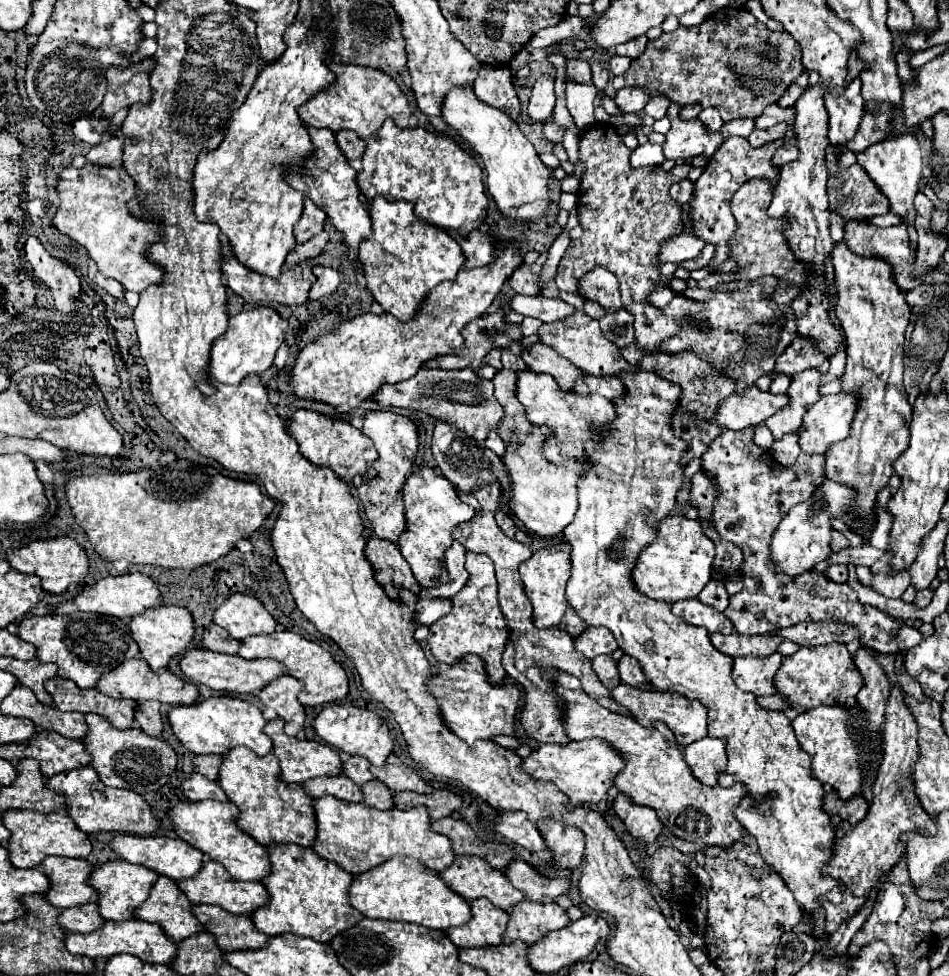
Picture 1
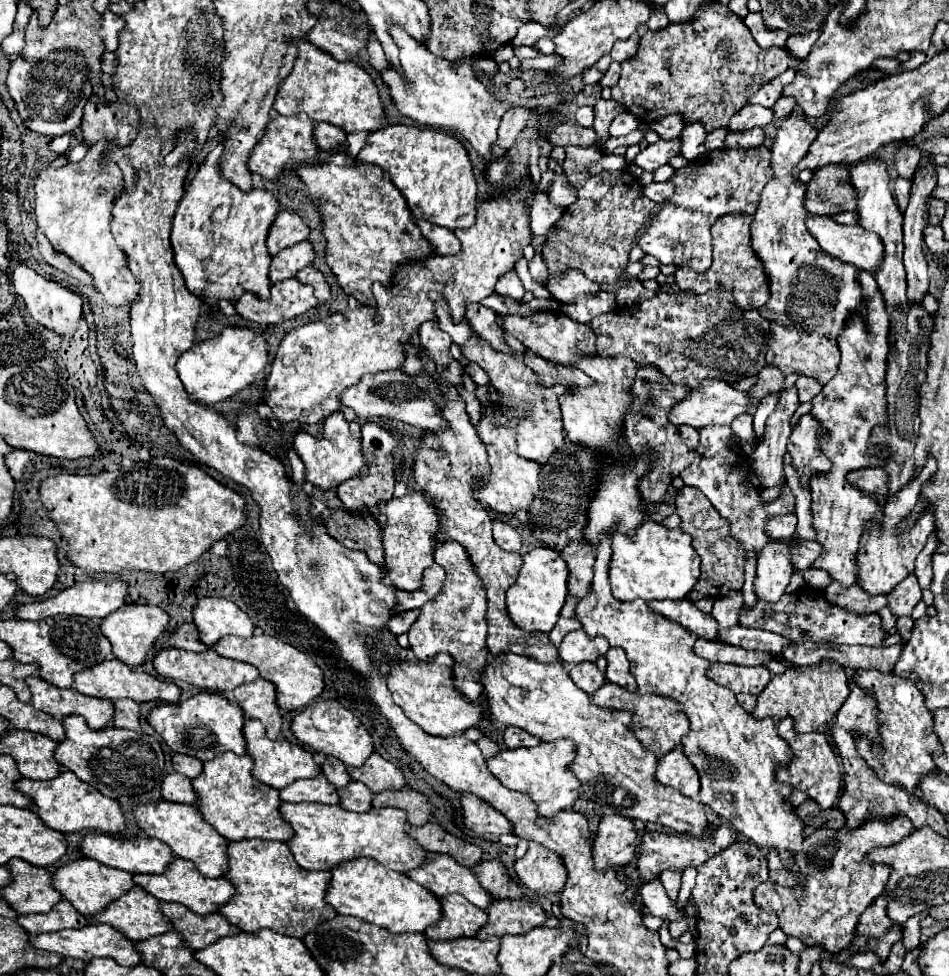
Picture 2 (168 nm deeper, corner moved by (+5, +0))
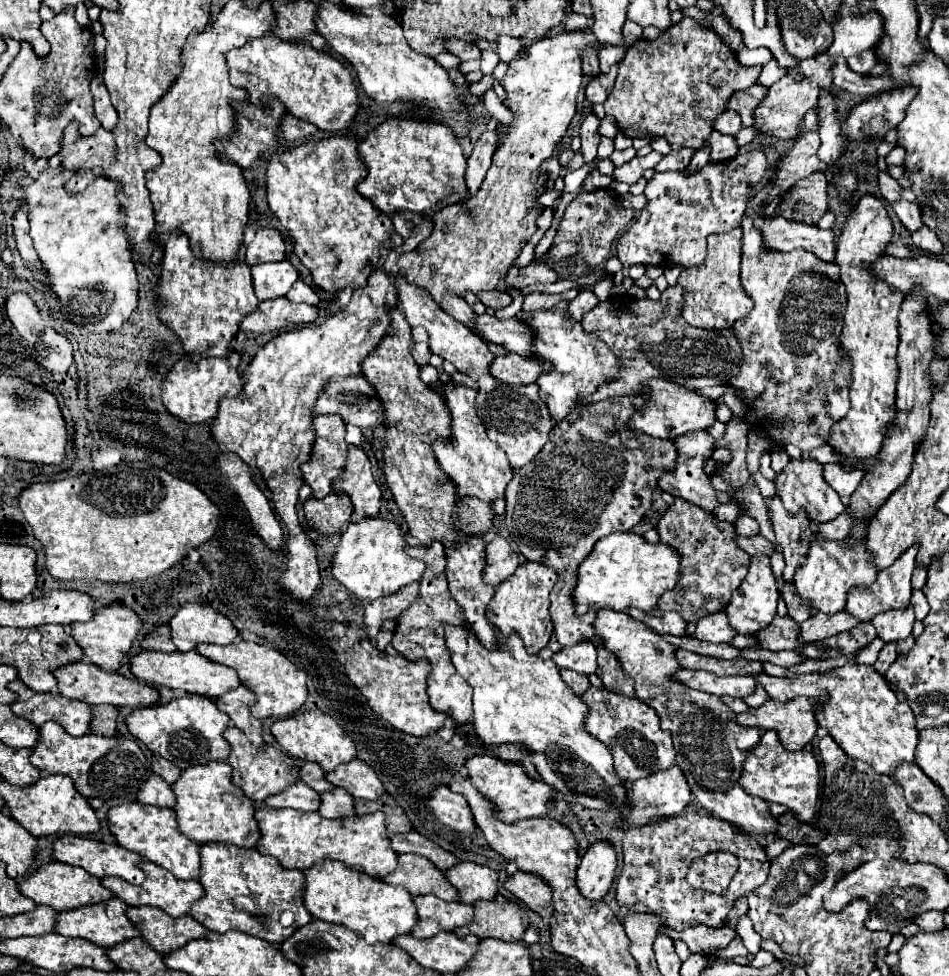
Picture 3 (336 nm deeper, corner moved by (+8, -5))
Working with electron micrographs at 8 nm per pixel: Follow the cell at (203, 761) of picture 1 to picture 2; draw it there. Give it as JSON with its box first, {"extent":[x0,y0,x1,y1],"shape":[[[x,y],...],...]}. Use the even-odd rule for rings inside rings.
{"extent":[172,755,202,779],"shape":[[[172,755],[172,767],[174,767],[174,771],[194,779],[194,777],[198,777],[198,773],[202,769],[202,761],[196,761],[194,757],[188,757],[188,755]]]}

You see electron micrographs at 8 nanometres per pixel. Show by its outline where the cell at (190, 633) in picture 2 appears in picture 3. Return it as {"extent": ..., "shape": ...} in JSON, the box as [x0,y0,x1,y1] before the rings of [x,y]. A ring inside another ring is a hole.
{"extent":[141,624,175,652],"shape":[[[163,624],[159,626],[155,632],[151,632],[143,642],[141,646],[145,650],[157,650],[157,652],[173,652],[175,646],[173,646],[173,640],[171,640],[171,634],[169,634],[169,624]]]}

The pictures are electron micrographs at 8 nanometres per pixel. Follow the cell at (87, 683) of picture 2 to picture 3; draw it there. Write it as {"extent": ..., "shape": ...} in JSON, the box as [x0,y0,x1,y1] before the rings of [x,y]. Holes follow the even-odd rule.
{"extent":[55,662,161,708],"shape":[[[75,662],[71,666],[63,666],[55,674],[57,674],[59,694],[61,696],[73,698],[73,700],[81,700],[81,702],[91,704],[91,706],[97,706],[97,704],[113,704],[113,706],[141,708],[141,706],[159,704],[159,698],[161,698],[159,692],[157,692],[157,688],[153,688],[151,684],[129,680],[129,678],[125,678],[121,674],[111,674],[111,672],[101,670],[99,666],[85,664],[85,662]]]}

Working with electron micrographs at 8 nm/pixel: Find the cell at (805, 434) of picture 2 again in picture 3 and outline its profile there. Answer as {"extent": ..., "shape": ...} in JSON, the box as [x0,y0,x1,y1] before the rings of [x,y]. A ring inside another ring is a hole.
{"extent":[775,460,845,522],"shape":[[[789,460],[789,464],[783,468],[781,476],[775,478],[775,486],[777,486],[777,494],[781,496],[785,508],[789,512],[797,512],[799,508],[803,508],[807,512],[807,516],[815,522],[829,522],[833,518],[837,518],[845,506],[839,502],[839,494],[825,482],[823,478],[823,464],[817,460]]]}

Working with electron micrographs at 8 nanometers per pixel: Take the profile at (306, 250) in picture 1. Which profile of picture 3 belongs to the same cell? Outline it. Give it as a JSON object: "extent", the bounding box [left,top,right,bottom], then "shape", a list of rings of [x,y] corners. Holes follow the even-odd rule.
{"extent":[253,260,299,300],"shape":[[[289,260],[253,266],[253,286],[259,300],[285,296],[293,282],[299,278],[297,268]]]}

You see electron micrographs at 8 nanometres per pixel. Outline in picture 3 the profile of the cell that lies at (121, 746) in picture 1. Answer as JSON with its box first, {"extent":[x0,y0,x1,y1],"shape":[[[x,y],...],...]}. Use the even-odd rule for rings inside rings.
{"extent":[31,722,153,804],"shape":[[[45,722],[39,726],[39,742],[33,748],[31,762],[47,774],[65,774],[73,780],[79,794],[85,798],[101,798],[115,804],[135,802],[137,790],[141,782],[153,774],[151,762],[147,760],[145,752],[133,738],[123,736],[95,736],[85,734],[81,738],[73,738],[67,730],[57,726],[57,722]]]}

